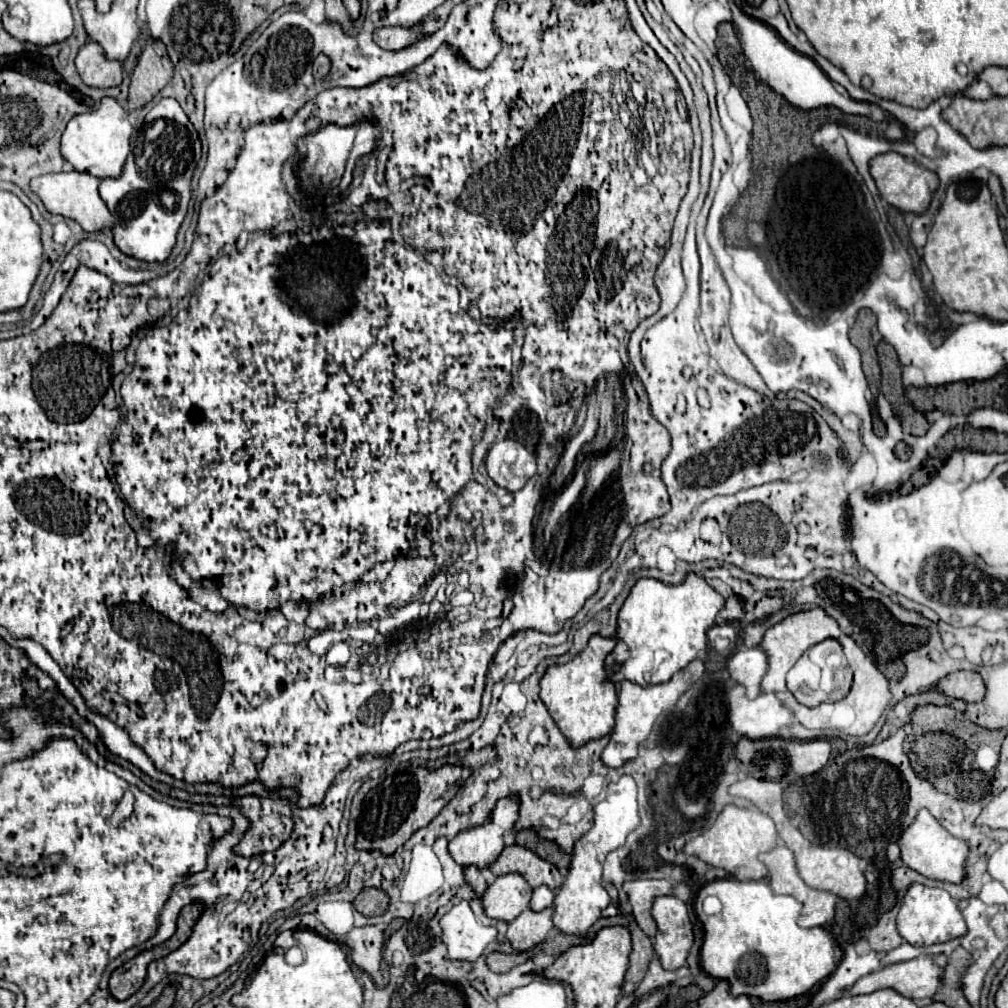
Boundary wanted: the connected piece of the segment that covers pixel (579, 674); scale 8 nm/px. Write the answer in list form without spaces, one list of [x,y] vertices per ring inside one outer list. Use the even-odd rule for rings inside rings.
[[[593,635],[581,653],[565,665],[551,665],[541,679],[541,701],[547,705],[553,721],[573,747],[605,737],[613,729],[617,693],[615,685],[607,679],[611,671],[605,667],[605,657],[613,651],[615,643],[615,639]]]

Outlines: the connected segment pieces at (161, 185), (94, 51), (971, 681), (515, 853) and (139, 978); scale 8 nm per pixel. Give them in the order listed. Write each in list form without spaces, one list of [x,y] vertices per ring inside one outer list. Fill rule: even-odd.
[[[161,99],[131,139],[131,153],[123,173],[117,179],[103,179],[99,185],[101,199],[117,221],[113,241],[125,255],[141,261],[165,261],[169,257],[187,215],[191,175],[199,159],[201,143],[187,115],[175,99]]]
[[[89,41],[79,49],[75,65],[83,83],[89,87],[121,85],[121,73],[123,73],[121,63],[105,59],[101,45],[97,45],[95,41]]]
[[[957,671],[935,683],[935,689],[951,699],[963,699],[967,703],[979,703],[985,697],[985,685],[979,673]]]
[[[519,845],[505,847],[503,853],[497,857],[497,861],[491,865],[491,873],[495,877],[507,873],[519,873],[533,889],[547,885],[551,891],[557,891],[563,885],[563,877],[555,865],[539,859],[533,851]]]
[[[149,951],[139,953],[137,957],[133,957],[131,961],[127,961],[123,967],[119,967],[111,979],[109,979],[109,991],[117,1001],[123,1001],[127,997],[131,997],[133,993],[139,991],[139,987],[143,985],[145,977],[147,977],[147,965],[153,961]]]

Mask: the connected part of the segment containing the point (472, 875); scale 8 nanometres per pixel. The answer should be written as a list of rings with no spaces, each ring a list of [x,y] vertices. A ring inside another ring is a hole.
[[[467,867],[465,869],[465,881],[475,891],[477,897],[481,897],[485,893],[485,889],[487,889],[487,883],[485,883],[485,879],[483,879],[483,875],[481,875],[481,871],[477,867]]]

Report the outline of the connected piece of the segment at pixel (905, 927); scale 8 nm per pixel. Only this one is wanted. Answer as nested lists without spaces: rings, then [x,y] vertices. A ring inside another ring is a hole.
[[[913,883],[903,897],[903,905],[897,915],[897,931],[911,945],[929,947],[935,943],[945,943],[945,941],[963,937],[967,933],[967,925],[961,909],[957,907],[957,901],[945,889]]]

